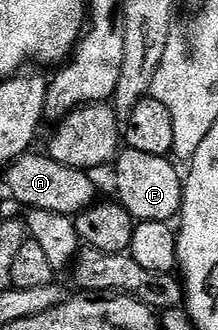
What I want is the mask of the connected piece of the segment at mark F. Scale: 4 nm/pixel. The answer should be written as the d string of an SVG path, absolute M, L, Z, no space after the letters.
M128 147L120 151L113 164L115 192L119 195L116 197L136 222L171 222L182 213L185 180L175 167L176 161L165 156L144 154Z

